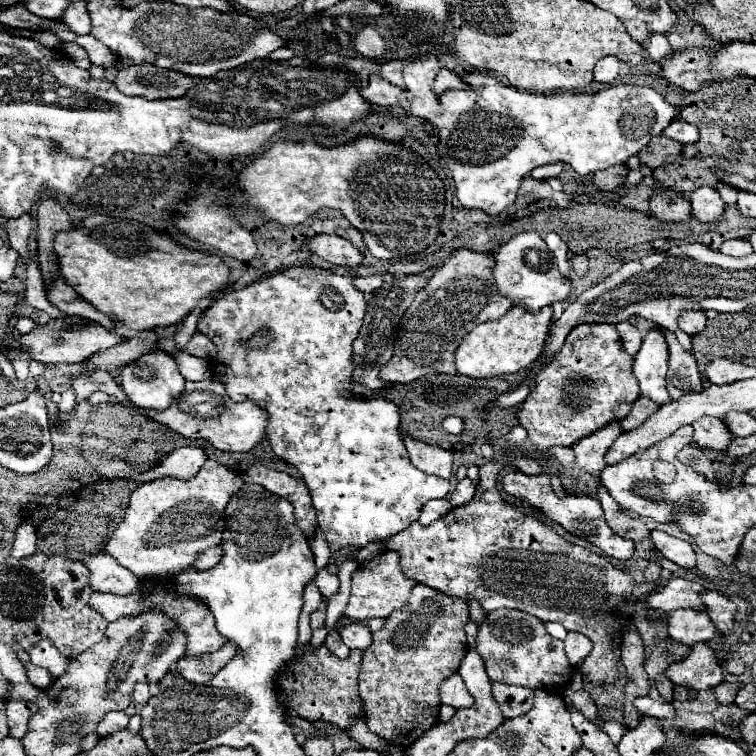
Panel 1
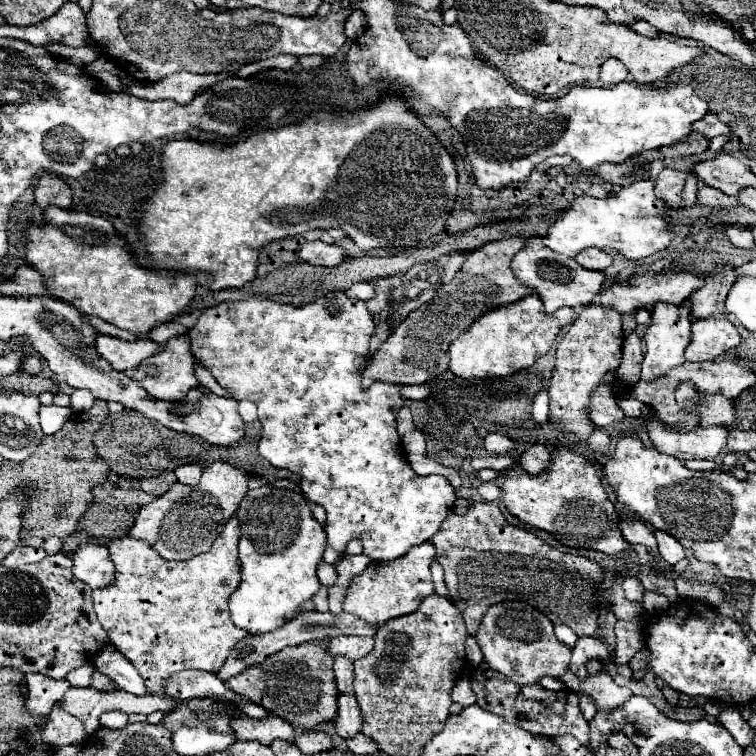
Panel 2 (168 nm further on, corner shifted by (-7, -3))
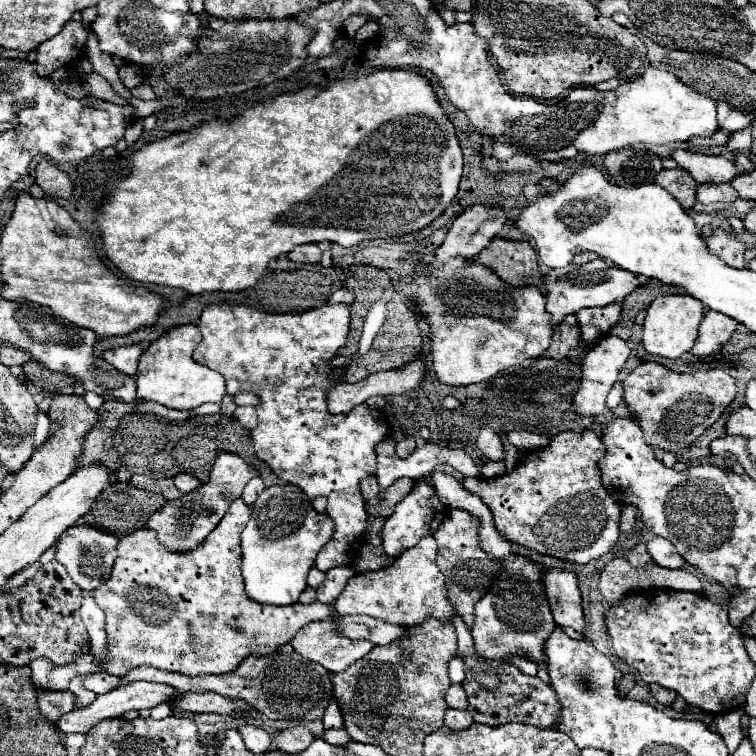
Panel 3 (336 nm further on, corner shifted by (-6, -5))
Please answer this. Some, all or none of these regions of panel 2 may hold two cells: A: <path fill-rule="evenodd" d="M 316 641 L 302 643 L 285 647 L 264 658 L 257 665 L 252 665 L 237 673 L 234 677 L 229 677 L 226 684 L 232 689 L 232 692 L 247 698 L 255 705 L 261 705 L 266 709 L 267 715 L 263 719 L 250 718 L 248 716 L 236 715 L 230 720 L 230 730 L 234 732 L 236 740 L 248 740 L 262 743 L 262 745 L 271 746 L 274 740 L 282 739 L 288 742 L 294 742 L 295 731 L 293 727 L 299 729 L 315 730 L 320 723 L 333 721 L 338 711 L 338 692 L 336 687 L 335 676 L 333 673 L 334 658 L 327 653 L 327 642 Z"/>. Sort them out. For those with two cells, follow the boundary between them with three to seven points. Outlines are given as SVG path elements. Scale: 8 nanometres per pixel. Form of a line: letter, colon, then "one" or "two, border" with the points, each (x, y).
A: two, border (267, 712), (274, 712), (293, 726)

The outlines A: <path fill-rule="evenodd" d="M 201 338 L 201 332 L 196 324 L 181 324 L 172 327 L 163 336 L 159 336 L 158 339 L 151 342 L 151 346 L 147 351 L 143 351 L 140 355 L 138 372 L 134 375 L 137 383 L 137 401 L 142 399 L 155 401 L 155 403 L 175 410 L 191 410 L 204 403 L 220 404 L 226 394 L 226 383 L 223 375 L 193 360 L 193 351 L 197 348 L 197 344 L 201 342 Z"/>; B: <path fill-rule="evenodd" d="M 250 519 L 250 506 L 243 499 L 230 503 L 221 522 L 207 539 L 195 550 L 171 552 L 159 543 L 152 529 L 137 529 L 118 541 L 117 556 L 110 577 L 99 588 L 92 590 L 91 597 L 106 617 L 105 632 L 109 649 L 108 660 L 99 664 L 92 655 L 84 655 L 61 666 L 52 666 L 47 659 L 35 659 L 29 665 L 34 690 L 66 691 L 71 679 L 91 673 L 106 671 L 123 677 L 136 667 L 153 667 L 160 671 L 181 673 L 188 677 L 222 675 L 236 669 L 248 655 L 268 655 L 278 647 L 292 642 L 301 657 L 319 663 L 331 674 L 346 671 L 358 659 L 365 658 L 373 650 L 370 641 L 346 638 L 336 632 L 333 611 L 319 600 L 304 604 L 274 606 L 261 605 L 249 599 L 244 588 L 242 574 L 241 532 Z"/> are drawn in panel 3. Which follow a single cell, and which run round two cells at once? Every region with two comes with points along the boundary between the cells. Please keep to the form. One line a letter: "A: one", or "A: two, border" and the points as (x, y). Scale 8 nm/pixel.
A: one
B: two, border (332, 616), (329, 615), (324, 619), (309, 622), (292, 637), (292, 641)

